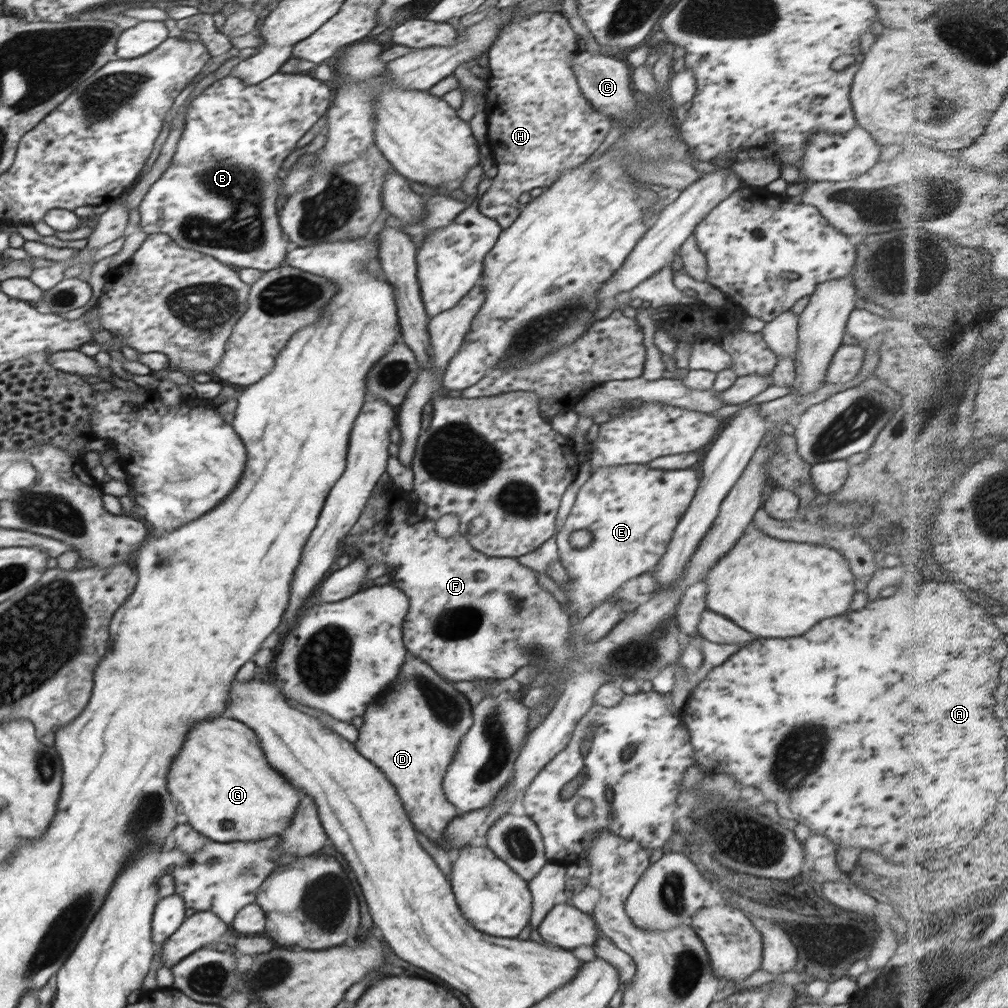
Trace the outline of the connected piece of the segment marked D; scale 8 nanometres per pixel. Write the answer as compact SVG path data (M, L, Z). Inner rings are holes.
M408 653L394 688L378 704L368 706L362 717L364 724L358 729L358 741L353 744L394 784L416 830L445 851L452 850L445 840L445 826L460 813L445 797L442 776L454 758L458 742L472 727L474 706L468 695L457 691L452 684L422 659Z

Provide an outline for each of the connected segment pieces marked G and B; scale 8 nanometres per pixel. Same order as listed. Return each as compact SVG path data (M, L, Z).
M224 716L216 717L208 721L202 721L196 723L190 733L186 735L184 739L184 745L182 745L181 751L177 754L177 757L173 760L173 764L170 765L170 771L168 771L168 781L167 787L169 793L178 800L178 804L182 806L183 813L188 816L188 824L197 830L200 834L207 836L207 838L213 839L215 842L250 842L258 840L266 840L271 837L277 839L280 834L282 834L290 824L290 820L294 818L295 812L297 811L297 806L302 799L302 792L300 792L298 787L295 787L291 782L286 781L286 778L282 774L278 774L276 770L270 768L270 763L266 758L265 752L258 742L258 736L245 726L242 722L233 720L232 718L226 719Z
M276 72L265 81L255 85L247 85L241 78L228 75L226 78L218 79L213 82L207 90L202 91L196 98L190 101L184 112L184 128L180 139L178 140L176 151L166 171L150 186L148 192L138 207L140 213L140 228L144 235L162 233L168 235L173 242L184 249L190 249L202 254L214 257L216 261L224 265L230 265L232 268L254 269L262 272L270 271L282 267L286 262L286 256L289 253L292 244L283 238L282 230L279 226L277 215L276 199L279 196L279 186L281 178L278 172L282 170L284 160L294 152L298 140L320 120L326 116L330 106L330 88L322 81L309 75L300 75L298 73L280 73Z

